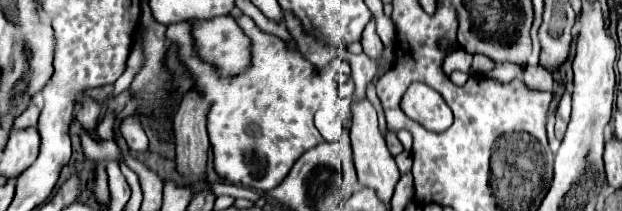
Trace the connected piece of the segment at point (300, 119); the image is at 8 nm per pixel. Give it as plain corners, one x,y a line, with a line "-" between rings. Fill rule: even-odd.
240,16
238,26
252,42
250,66
240,76
220,76
220,70
216,66
200,60
200,56
196,52
194,38
192,38
192,24
178,22
178,24
168,26
166,38
180,46
180,58
192,70
192,74
196,78
194,86
204,90
204,96
208,96
208,102
210,102
208,136
210,136
210,144
214,150
216,172
232,184
250,186
250,188
268,192
268,190
276,188
284,180
284,176
288,176
292,164
308,148
314,148
316,144
320,144
324,140
314,126
314,112
322,98
322,86
320,86
322,80
320,80
318,70
298,50
290,50
278,36
262,32
254,24
252,18

